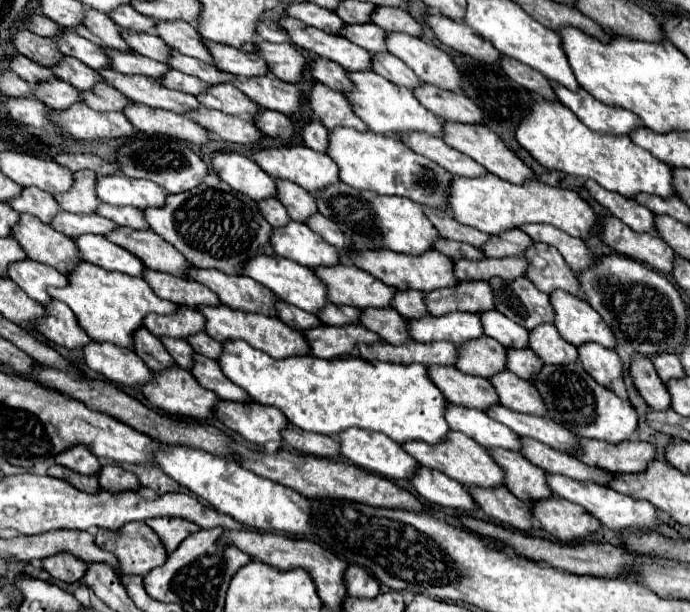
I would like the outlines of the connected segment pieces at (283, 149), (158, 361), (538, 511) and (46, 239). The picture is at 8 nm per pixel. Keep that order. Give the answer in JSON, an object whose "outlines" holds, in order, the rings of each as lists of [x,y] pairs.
{"outlines":[[[[292,143],[292,145],[276,145],[276,147],[266,147],[260,149],[252,155],[252,159],[256,161],[256,165],[260,169],[264,169],[270,177],[280,177],[280,179],[288,179],[296,185],[300,185],[302,189],[314,193],[316,189],[322,189],[324,185],[332,185],[338,181],[338,169],[336,163],[326,155],[326,153],[318,153],[302,143]]],[[[144,327],[136,329],[132,339],[134,339],[132,351],[148,365],[148,369],[160,371],[160,369],[170,367],[174,363],[172,357],[168,355],[168,351],[164,349],[164,345],[158,341],[158,337],[148,333]]],[[[556,495],[530,501],[530,511],[544,531],[564,543],[580,541],[600,529],[600,521],[596,521],[596,517],[588,517],[580,505],[564,501]]],[[[20,213],[20,221],[12,227],[12,237],[24,249],[26,257],[48,263],[62,275],[72,271],[76,263],[80,263],[76,245],[70,237],[56,233],[50,225],[36,221],[36,217],[28,217],[28,213]]]]}

